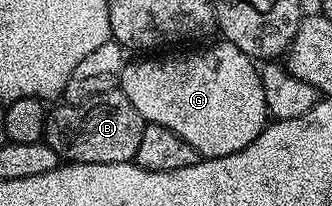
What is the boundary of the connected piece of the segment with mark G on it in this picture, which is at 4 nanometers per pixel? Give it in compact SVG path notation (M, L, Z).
M220 44L178 57L145 55L142 61L130 60L121 72L119 86L144 121L175 131L205 159L243 151L264 131L269 113L254 58L239 51L239 47Z

